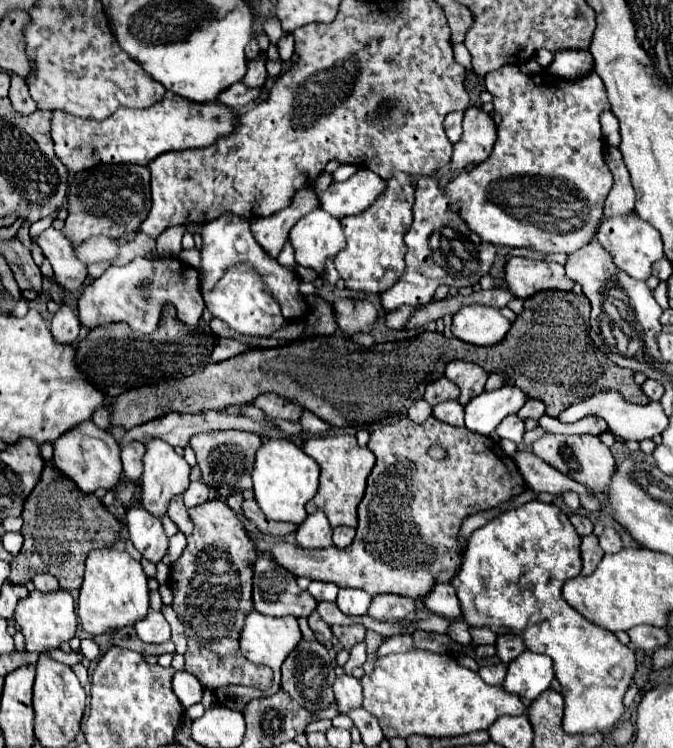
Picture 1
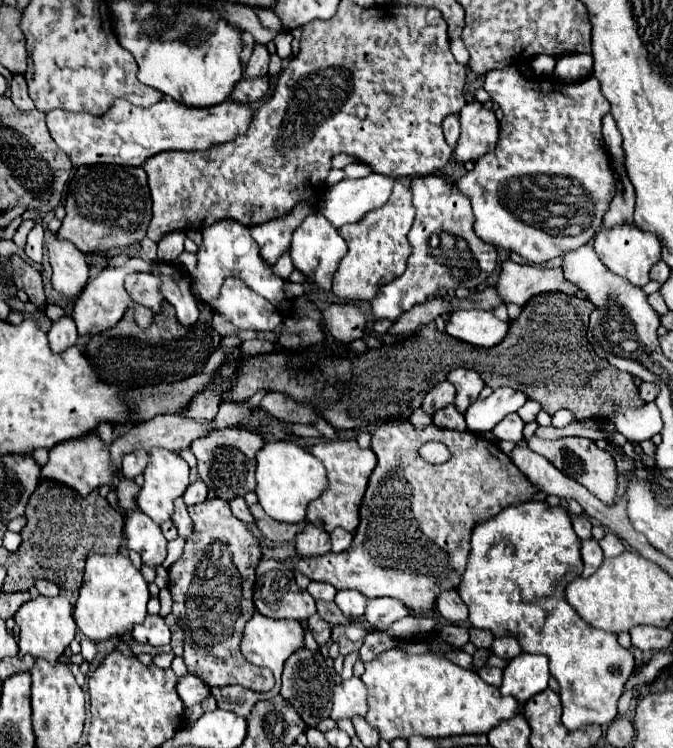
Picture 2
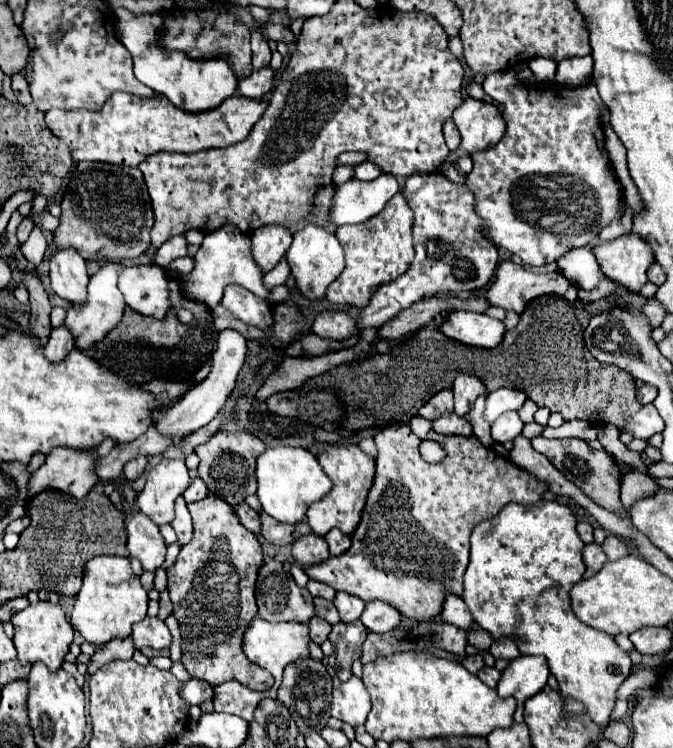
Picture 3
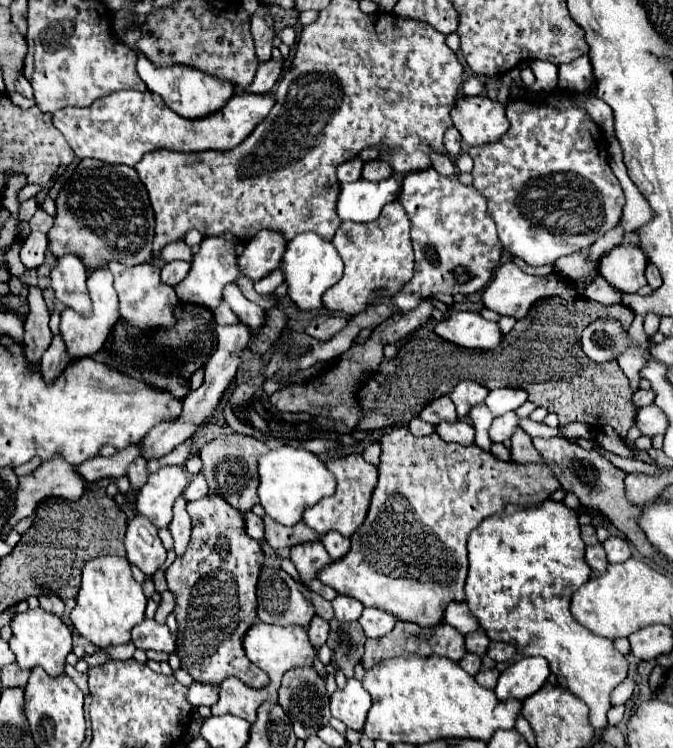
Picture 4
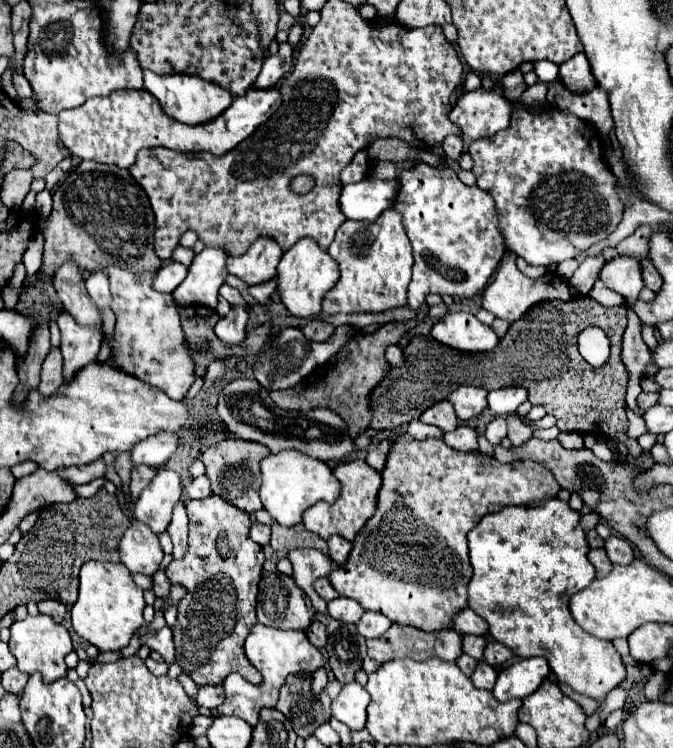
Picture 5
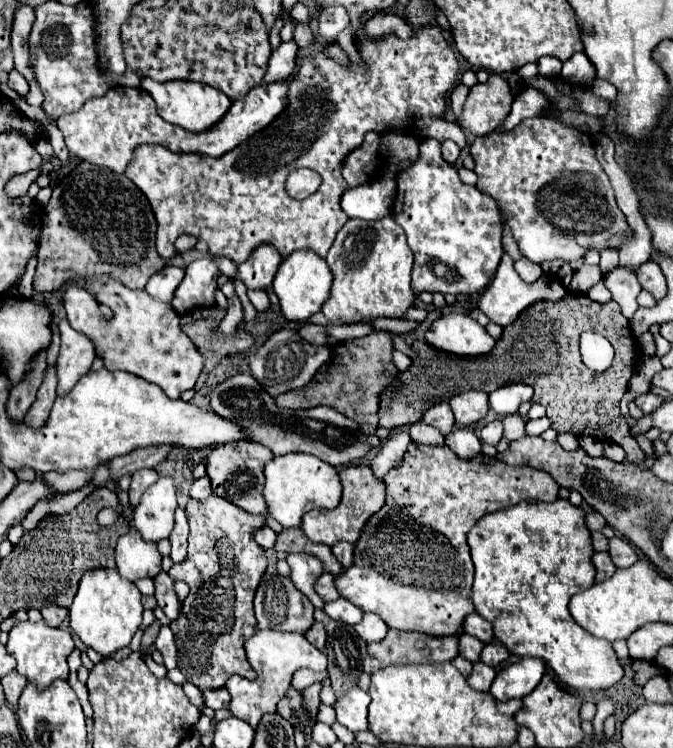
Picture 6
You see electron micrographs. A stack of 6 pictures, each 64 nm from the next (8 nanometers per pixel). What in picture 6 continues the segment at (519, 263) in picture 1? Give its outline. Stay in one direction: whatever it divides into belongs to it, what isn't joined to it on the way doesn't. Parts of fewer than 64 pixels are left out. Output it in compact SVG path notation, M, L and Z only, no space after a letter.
M504 252L502 256L502 262L496 270L496 276L494 280L486 286L486 290L482 292L480 300L478 300L478 308L496 324L500 326L508 326L510 322L514 322L518 318L518 314L534 304L534 302L540 302L540 300L562 300L568 296L568 290L562 286L562 282L554 276L554 274L544 274L540 276L536 282L524 282L518 272L514 270L514 260Z

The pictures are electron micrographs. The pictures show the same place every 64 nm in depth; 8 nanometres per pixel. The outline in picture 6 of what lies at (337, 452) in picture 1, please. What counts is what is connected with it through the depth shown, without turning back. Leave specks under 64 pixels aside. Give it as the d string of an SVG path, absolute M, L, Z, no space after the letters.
M350 464L344 466L338 472L344 492L342 492L342 500L336 508L328 510L328 508L314 508L310 512L304 514L302 518L302 530L306 532L306 536L310 536L314 542L322 542L332 546L338 540L346 540L346 542L356 542L360 536L360 530L364 528L364 524L368 522L368 518L378 512L386 500L386 490L384 490L384 482L380 478L376 478L370 470L370 466L364 464Z

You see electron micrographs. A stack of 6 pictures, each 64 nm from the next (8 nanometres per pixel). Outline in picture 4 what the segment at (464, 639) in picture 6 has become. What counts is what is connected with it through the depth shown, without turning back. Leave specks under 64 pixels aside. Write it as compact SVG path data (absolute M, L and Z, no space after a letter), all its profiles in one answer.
M482 628L476 630L476 632L466 634L466 648L468 648L468 652L484 656L486 650L488 650L488 644L490 644L490 640L488 640L488 636L486 636L486 632Z

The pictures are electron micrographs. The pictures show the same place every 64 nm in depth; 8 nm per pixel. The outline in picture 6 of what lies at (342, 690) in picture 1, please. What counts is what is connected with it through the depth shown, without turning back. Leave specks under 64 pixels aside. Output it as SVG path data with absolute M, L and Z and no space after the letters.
M354 686L354 688L346 690L342 698L336 700L336 704L334 704L336 720L352 732L366 730L368 728L368 720L366 720L368 704L370 704L368 692Z

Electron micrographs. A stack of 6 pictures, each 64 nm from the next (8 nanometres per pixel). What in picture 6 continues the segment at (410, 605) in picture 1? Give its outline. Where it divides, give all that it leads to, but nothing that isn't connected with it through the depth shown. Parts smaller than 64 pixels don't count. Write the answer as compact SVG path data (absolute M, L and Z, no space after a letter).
M366 612L364 618L354 626L354 630L360 634L360 638L364 638L366 642L380 642L386 632L388 632L388 626L386 622L378 616L378 614L372 614L372 612Z

